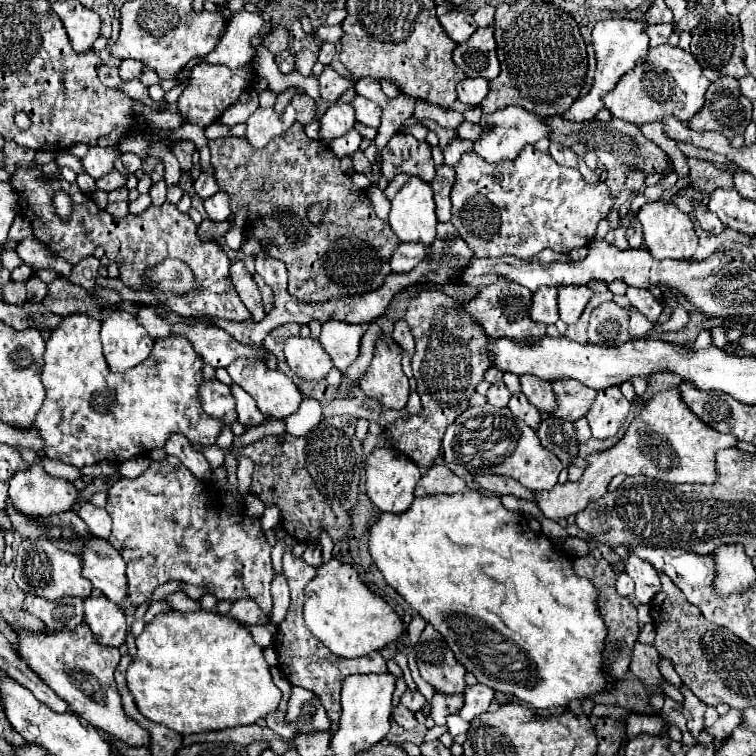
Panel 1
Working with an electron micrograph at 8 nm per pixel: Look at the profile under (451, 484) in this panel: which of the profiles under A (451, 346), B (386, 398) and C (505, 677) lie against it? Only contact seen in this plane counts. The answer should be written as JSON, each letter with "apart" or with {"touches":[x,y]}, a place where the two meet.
{"A":{"touches":[431,465]},"B":"apart","C":{"touches":[442,493]}}

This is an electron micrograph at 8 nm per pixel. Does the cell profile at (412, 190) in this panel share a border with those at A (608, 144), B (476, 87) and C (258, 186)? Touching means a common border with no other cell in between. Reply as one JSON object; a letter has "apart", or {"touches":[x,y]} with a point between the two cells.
{"A":"apart","B":"apart","C":{"touches":[393,232]}}

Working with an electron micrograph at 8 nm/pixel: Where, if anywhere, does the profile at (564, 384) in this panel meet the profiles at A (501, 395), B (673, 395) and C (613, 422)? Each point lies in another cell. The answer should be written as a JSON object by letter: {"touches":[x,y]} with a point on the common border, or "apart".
{"A":"apart","B":"apart","C":{"touches":[591,404]}}

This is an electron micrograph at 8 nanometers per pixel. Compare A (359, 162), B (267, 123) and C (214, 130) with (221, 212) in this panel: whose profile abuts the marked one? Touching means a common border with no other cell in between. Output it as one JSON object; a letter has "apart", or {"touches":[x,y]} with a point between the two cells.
{"A":"apart","B":"apart","C":"apart"}

